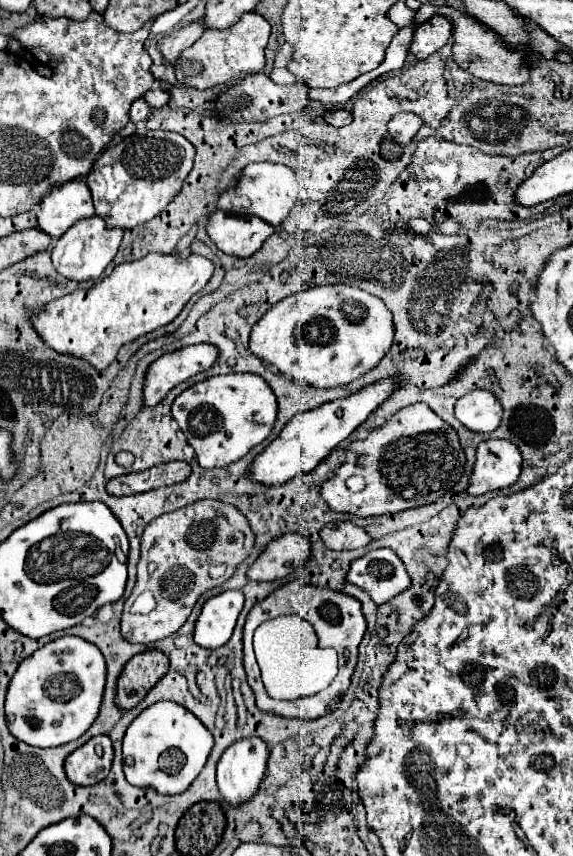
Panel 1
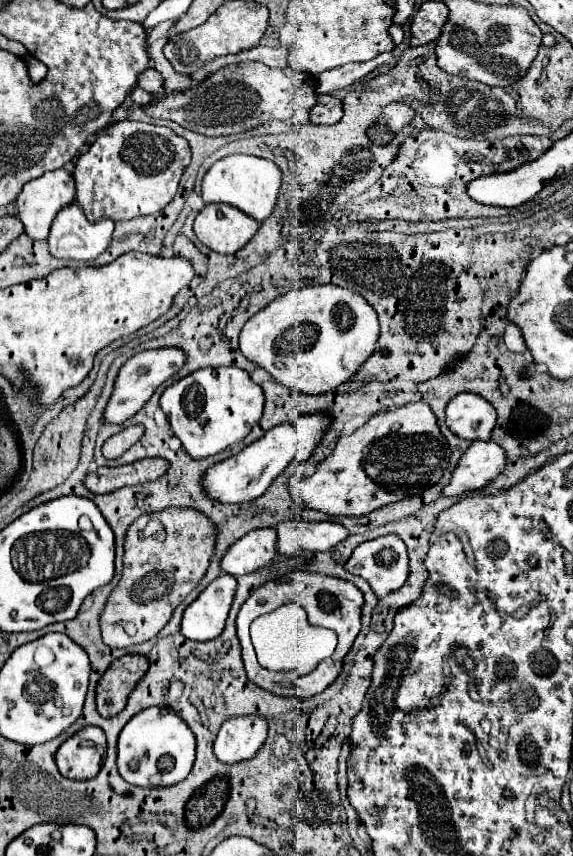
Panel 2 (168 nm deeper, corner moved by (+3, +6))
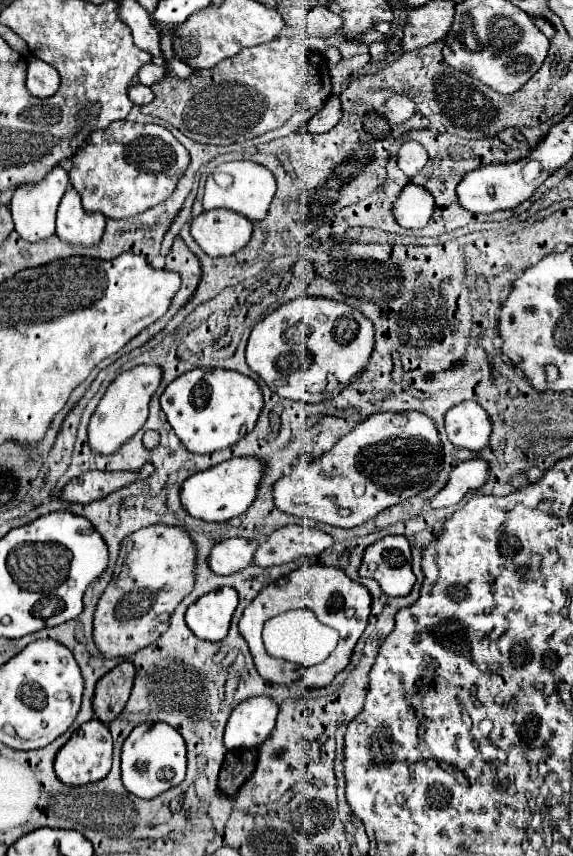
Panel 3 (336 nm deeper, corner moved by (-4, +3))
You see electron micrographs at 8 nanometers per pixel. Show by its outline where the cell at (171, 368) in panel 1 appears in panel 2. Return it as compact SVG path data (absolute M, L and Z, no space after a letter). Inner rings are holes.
M164 347L164 349L152 349L152 351L142 351L128 359L124 367L118 373L114 393L108 401L108 407L104 411L104 421L106 423L124 423L132 415L136 415L144 403L152 397L158 385L162 385L166 379L170 379L174 373L178 373L180 367L184 367L184 361L188 361L188 355L176 347Z

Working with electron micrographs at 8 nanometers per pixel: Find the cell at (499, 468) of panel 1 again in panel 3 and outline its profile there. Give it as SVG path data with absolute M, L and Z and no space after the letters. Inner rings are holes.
M481 458L457 464L449 474L447 484L429 500L429 506L447 508L459 504L467 492L481 488L487 476L489 476L489 464Z

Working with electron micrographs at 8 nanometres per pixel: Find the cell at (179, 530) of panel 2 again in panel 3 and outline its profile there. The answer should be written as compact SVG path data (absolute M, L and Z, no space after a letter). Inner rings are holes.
M153 524L129 534L119 548L113 578L99 596L93 616L93 638L105 658L125 658L155 642L169 626L175 606L193 590L195 546L177 526Z

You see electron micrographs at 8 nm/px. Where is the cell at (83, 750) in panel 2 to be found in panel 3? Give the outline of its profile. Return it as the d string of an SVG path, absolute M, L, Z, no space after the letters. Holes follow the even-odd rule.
M99 720L85 722L79 730L75 730L69 742L55 756L55 774L63 784L83 786L97 780L103 780L111 770L111 732L107 724Z

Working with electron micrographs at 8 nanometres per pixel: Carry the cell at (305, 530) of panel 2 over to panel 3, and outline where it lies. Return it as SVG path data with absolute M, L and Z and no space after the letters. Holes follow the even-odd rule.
M283 526L263 540L255 552L253 564L257 566L279 566L293 562L301 556L317 556L333 544L333 538L317 528L305 526Z

